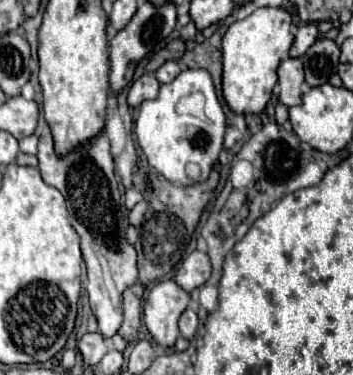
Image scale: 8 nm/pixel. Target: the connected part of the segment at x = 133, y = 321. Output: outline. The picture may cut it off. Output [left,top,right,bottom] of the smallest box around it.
[120,283,142,343]

